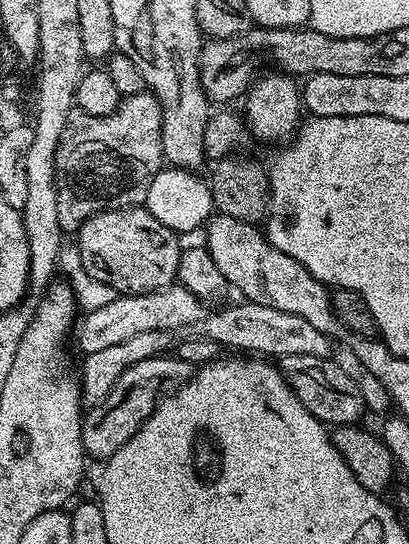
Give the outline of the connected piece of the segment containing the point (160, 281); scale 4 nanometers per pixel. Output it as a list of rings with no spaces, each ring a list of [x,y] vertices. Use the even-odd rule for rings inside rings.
[[[127,206],[123,210],[104,210],[95,216],[91,216],[86,220],[80,228],[75,231],[75,248],[81,253],[81,263],[83,268],[89,275],[94,278],[96,282],[102,282],[109,285],[111,289],[115,290],[118,295],[123,294],[150,294],[156,290],[161,290],[165,286],[174,285],[177,282],[177,261],[181,255],[183,246],[182,243],[177,243],[178,235],[171,228],[167,228],[163,224],[159,224],[159,220],[155,220],[155,216],[151,216],[151,212],[141,206]]]

